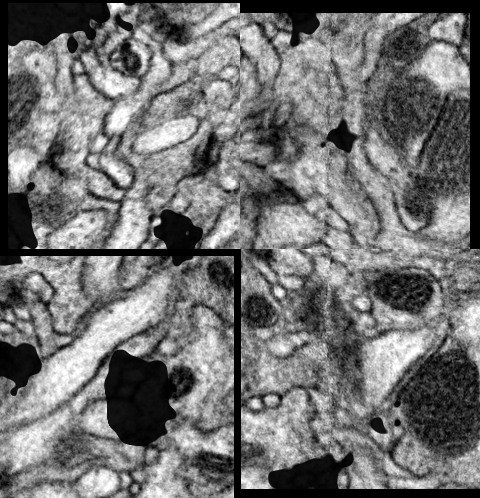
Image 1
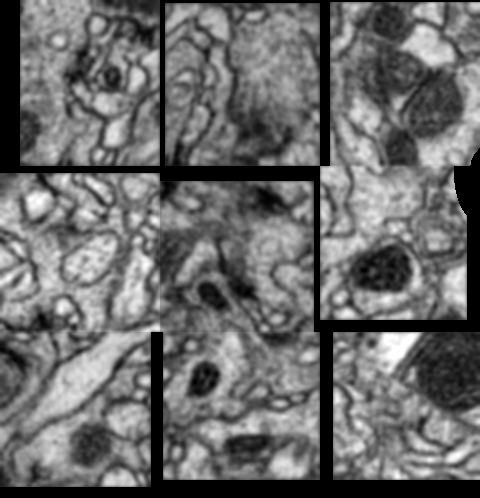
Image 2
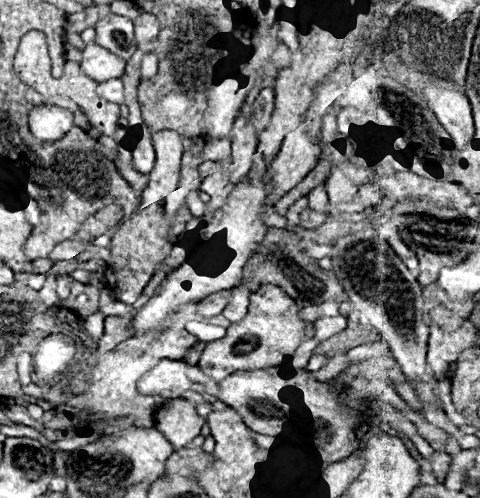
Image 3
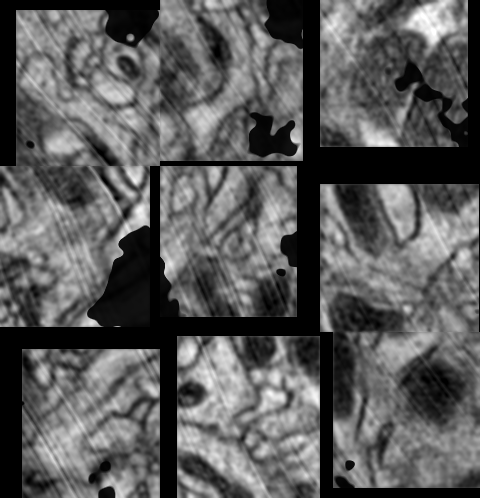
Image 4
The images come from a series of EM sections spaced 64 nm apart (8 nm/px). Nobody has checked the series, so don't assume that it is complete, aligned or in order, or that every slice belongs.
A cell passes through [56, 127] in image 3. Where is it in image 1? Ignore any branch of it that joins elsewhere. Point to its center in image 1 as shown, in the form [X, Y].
[21, 167]

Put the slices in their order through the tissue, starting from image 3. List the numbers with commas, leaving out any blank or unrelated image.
3, 4, 1, 2

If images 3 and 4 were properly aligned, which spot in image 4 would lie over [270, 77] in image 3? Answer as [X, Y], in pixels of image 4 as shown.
[241, 108]

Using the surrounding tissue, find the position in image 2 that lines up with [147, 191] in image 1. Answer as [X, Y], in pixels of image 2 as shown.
[126, 208]

